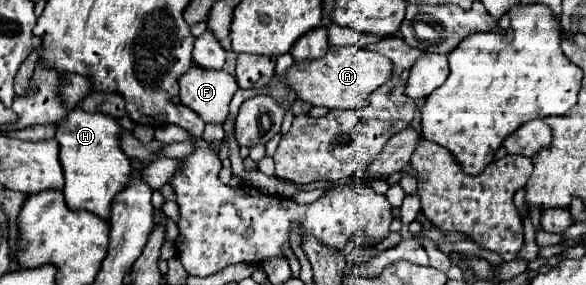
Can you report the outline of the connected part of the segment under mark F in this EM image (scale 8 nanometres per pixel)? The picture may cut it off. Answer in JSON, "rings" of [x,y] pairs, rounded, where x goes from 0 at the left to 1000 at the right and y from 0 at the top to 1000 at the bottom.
{"rings":[[[328,225],[328,239],[307,274],[307,358],[331,386],[352,435],[382,435],[389,414],[392,351],[403,316],[403,274],[382,246],[345,246]]]}

